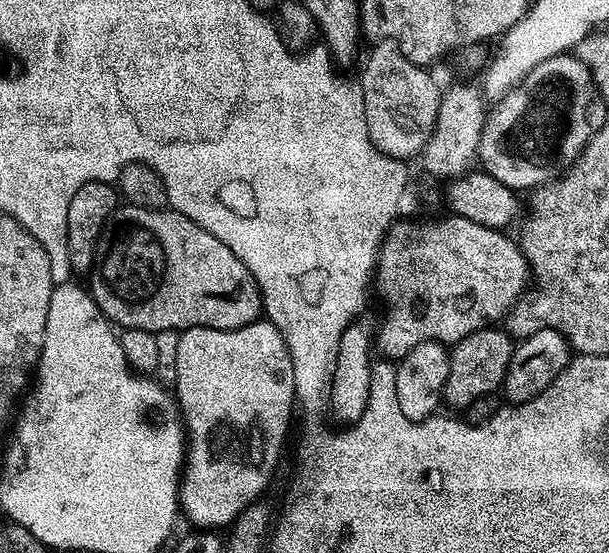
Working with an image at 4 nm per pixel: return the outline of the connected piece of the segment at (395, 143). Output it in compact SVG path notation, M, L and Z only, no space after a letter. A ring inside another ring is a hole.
M391 39L375 42L371 47L374 48L366 59L366 68L360 74L368 133L382 150L406 161L409 155L417 156L430 139L442 91L431 72L412 65Z

